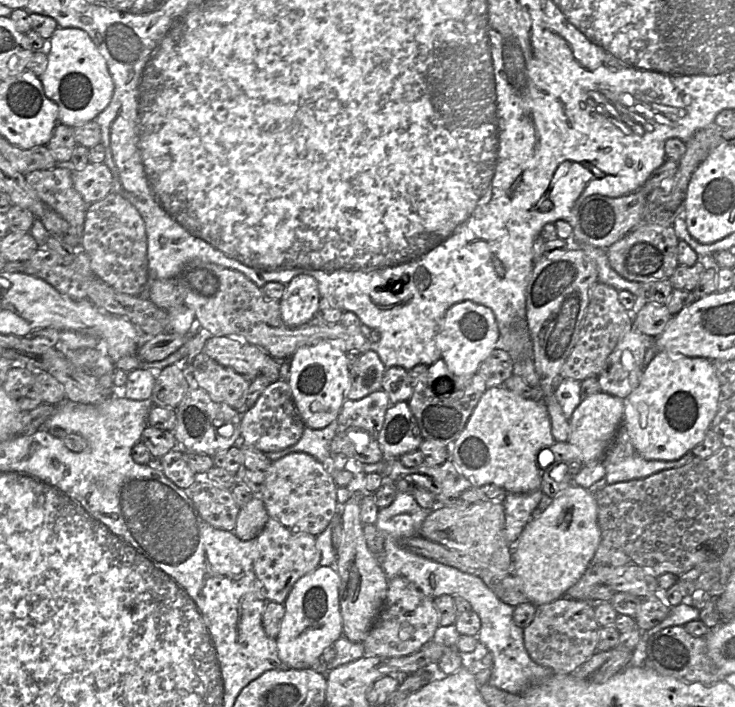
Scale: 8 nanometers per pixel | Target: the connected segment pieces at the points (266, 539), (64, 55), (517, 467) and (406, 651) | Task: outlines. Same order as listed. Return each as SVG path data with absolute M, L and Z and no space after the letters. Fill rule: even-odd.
M272 518L253 541L253 572L259 592L267 602L284 604L294 584L320 566L321 553L316 545L316 537L292 532Z
M57 27L49 39L47 67L39 77L44 94L58 106L58 122L74 127L95 121L113 97L107 63L89 35L78 28Z
M504 386L488 388L469 417L461 434L448 447L456 469L473 485L496 485L508 493L528 493L541 489L541 473L536 463L538 452L555 442L544 400L525 399Z
M404 577L388 580L388 593L383 608L363 642L365 657L400 658L420 651L433 641L439 628L439 615L434 599L423 594Z

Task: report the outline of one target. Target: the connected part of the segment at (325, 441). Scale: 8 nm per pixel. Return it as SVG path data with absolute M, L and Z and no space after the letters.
M333 421L322 429L311 429L305 426L299 441L294 445L275 452L267 452L270 461L275 462L291 453L304 452L314 457L319 462L332 456L330 451L331 441L337 433L337 422Z

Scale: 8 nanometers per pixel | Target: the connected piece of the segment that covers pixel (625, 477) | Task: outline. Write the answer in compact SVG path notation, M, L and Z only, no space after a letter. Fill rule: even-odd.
M691 451L681 458L671 461L648 460L634 454L615 465L605 467L606 476L604 478L607 484L642 479L665 469L681 467L690 462L693 457L695 456Z

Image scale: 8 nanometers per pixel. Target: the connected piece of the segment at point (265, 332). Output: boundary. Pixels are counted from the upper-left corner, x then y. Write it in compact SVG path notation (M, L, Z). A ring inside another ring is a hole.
M192 260L185 263L176 278L184 288L184 304L193 310L197 321L202 328L208 330L213 336L233 336L244 339L266 351L274 359L289 360L294 352L303 346L313 345L323 339L341 340L346 346L346 352L370 350L370 341L357 327L345 327L341 323L328 323L314 317L308 323L291 328L285 325L280 313L280 300L268 298L254 282L241 272L219 266L202 260Z

